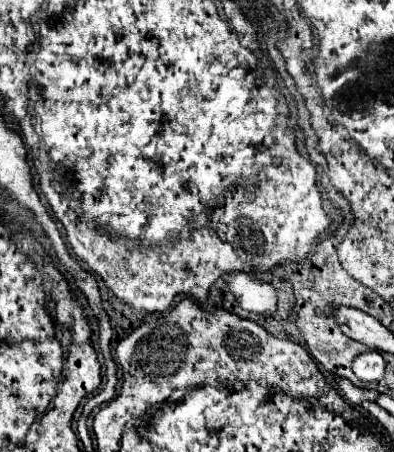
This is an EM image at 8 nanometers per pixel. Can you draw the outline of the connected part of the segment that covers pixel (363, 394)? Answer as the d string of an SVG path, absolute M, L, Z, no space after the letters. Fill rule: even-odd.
M336 377L336 381L338 381L338 385L340 385L342 397L344 397L350 405L362 405L364 401L376 401L376 397L378 397L378 391L374 391L374 389L360 389L360 387L352 385L348 379Z

